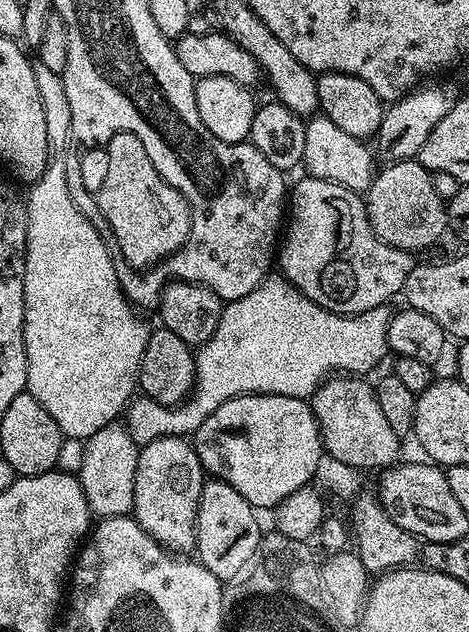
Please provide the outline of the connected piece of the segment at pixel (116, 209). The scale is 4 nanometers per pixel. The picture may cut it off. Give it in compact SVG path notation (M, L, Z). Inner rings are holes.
M116 133L105 145L105 174L95 197L111 224L125 262L132 269L146 269L180 250L190 234L189 202L174 186L167 185L134 133Z

